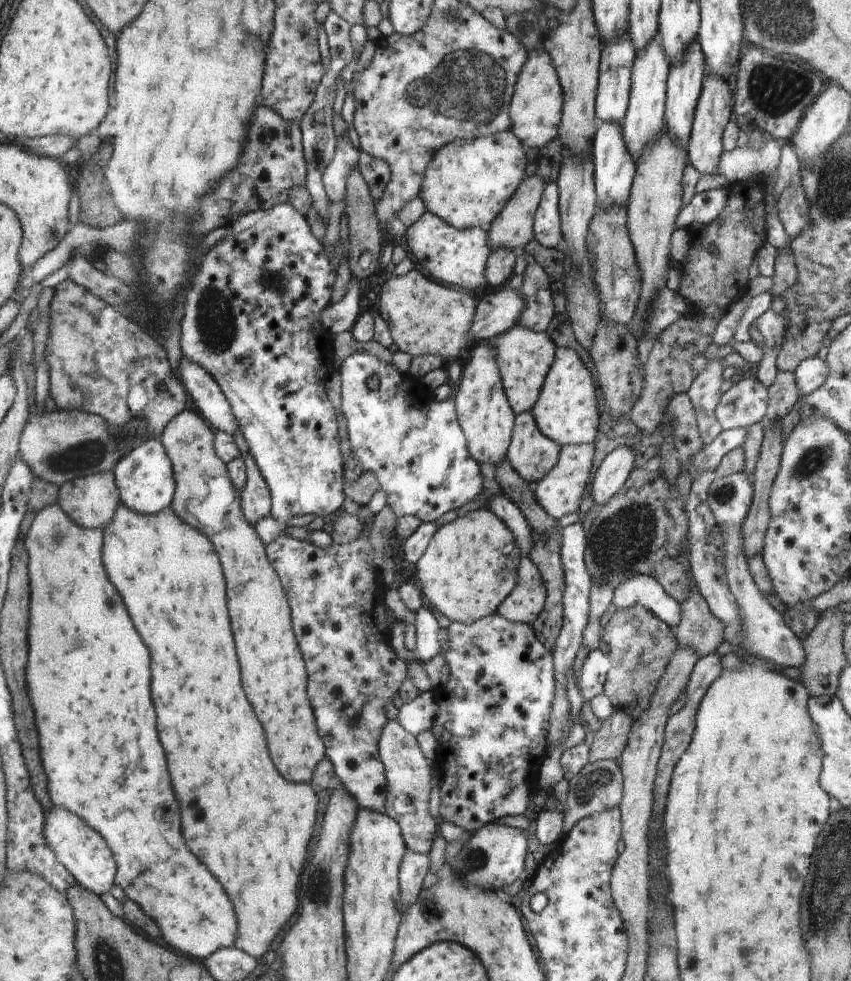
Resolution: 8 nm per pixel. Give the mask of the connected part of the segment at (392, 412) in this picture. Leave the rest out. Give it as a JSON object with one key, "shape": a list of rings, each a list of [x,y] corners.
{"shape":[[[350,354],[350,356],[347,356],[342,361],[338,371],[341,380],[341,410],[346,418],[351,452],[358,459],[358,462],[360,462],[364,471],[370,471],[376,475],[381,488],[386,492],[387,503],[394,511],[395,519],[412,515],[418,517],[422,523],[435,521],[436,518],[440,518],[440,516],[446,514],[449,510],[459,509],[461,506],[464,506],[466,502],[472,502],[474,498],[477,498],[478,500],[478,494],[482,492],[482,476],[480,476],[478,464],[476,464],[476,461],[472,458],[469,448],[466,448],[467,438],[464,438],[465,434],[462,426],[458,426],[456,408],[454,408],[454,399],[438,402],[434,396],[432,396],[432,389],[422,384],[422,382],[420,383],[420,388],[416,388],[418,382],[416,378],[412,378],[410,374],[402,374],[399,370],[396,370],[394,365],[386,364],[380,359],[373,357],[371,354]]]}

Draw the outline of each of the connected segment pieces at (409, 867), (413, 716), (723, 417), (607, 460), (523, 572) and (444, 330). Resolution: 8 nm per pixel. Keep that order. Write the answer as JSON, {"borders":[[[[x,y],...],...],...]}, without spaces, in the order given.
{"borders":[[[[407,851],[407,854],[402,860],[402,868],[399,869],[399,883],[400,883],[400,902],[401,910],[407,913],[407,908],[412,905],[421,891],[424,877],[429,869],[429,856],[422,853],[415,853],[414,851]]],[[[431,691],[420,692],[412,702],[402,705],[397,721],[406,732],[418,736],[423,730],[431,728],[437,710],[438,705],[433,693]]],[[[756,376],[742,377],[721,394],[715,410],[720,426],[726,429],[747,429],[763,421],[768,402],[768,390]]],[[[618,445],[601,460],[592,481],[592,498],[598,505],[608,502],[635,468],[633,448],[634,445]]],[[[525,556],[519,570],[519,584],[516,594],[500,606],[500,616],[515,623],[531,624],[538,620],[539,614],[546,608],[546,581],[539,567]]],[[[416,267],[407,274],[393,274],[377,294],[375,314],[386,321],[393,343],[398,350],[411,357],[422,355],[438,355],[451,360],[457,359],[460,350],[471,344],[470,330],[474,324],[477,302],[466,292],[452,290],[446,284],[426,278]]]]}

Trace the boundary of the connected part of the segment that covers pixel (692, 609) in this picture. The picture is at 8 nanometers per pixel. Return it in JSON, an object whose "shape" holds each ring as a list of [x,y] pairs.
{"shape":[[[692,587],[681,604],[681,619],[671,631],[679,645],[690,645],[700,658],[723,642],[724,625],[710,612],[700,591]]]}

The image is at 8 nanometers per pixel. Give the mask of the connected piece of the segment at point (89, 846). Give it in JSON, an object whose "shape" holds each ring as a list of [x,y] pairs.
{"shape":[[[53,803],[46,808],[49,809],[46,809],[45,837],[48,846],[52,847],[60,862],[71,870],[71,874],[75,875],[78,884],[98,894],[110,892],[117,884],[119,862],[116,860],[116,855],[107,838],[104,838],[100,831],[90,826],[79,814],[63,806]]]}

